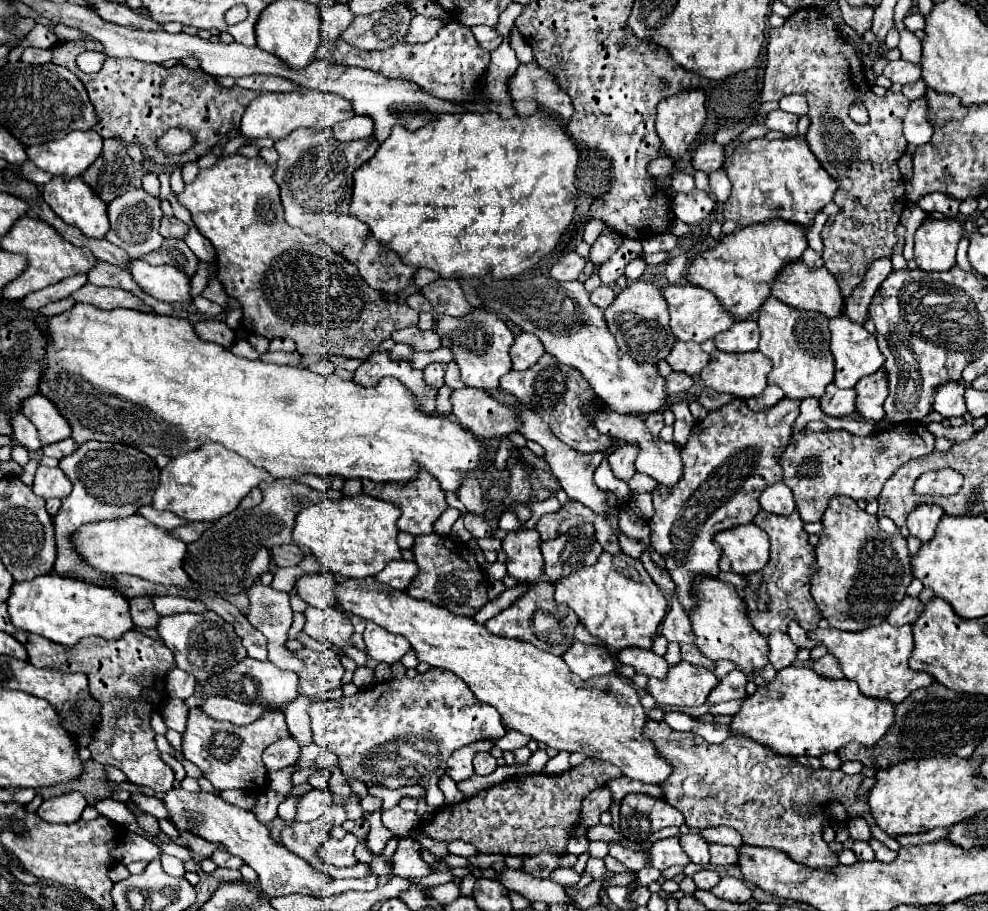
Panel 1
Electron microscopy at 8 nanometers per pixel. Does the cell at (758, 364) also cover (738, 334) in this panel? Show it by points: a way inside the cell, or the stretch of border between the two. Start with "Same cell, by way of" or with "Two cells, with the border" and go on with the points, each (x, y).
Two cells, with the border (717, 349), (721, 350), (722, 352), (729, 353), (746, 353), (753, 352), (754, 350), (758, 349)

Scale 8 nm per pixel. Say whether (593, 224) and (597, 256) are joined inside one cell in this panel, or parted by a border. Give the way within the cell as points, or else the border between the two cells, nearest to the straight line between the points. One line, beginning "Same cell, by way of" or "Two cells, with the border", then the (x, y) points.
Two cells, with the border (591, 246), (604, 231), (605, 224)

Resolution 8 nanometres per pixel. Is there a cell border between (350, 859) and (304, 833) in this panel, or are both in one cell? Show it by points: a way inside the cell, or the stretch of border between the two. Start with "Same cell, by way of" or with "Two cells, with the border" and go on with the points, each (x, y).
Two cells, with the border (328, 865), (322, 860), (322, 858), (320, 858), (319, 849), (322, 849), (324, 842), (326, 842), (326, 840), (331, 835)

